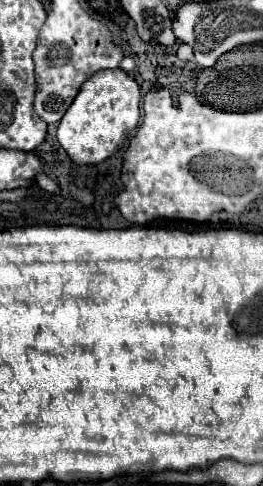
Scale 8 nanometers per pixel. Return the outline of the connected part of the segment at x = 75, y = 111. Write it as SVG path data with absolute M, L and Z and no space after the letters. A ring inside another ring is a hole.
M123 69L97 71L95 75L91 75L91 79L87 79L87 83L83 83L75 101L59 121L57 139L75 163L97 165L111 157L121 147L123 139L127 139L127 135L135 131L141 115L139 103L139 83Z

